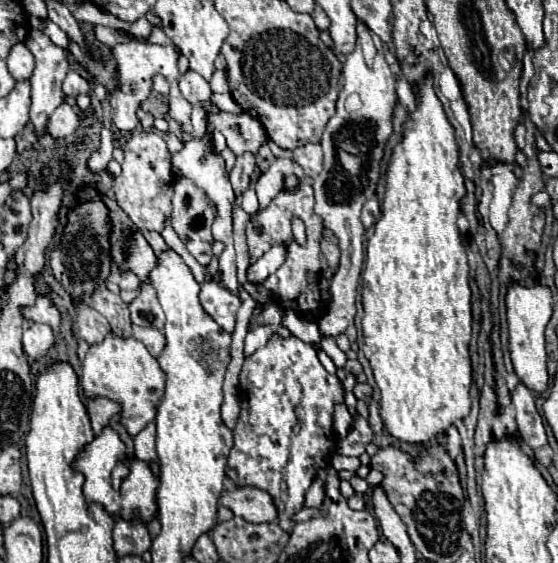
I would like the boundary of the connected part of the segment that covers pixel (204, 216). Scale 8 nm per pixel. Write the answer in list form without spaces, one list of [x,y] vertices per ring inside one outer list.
[[[179,178],[175,182],[175,194],[173,194],[173,228],[187,246],[187,250],[195,256],[199,264],[209,264],[213,258],[211,244],[215,242],[211,236],[211,224],[215,220],[215,204],[211,198],[207,198],[205,190],[199,188],[193,180],[189,178]]]

